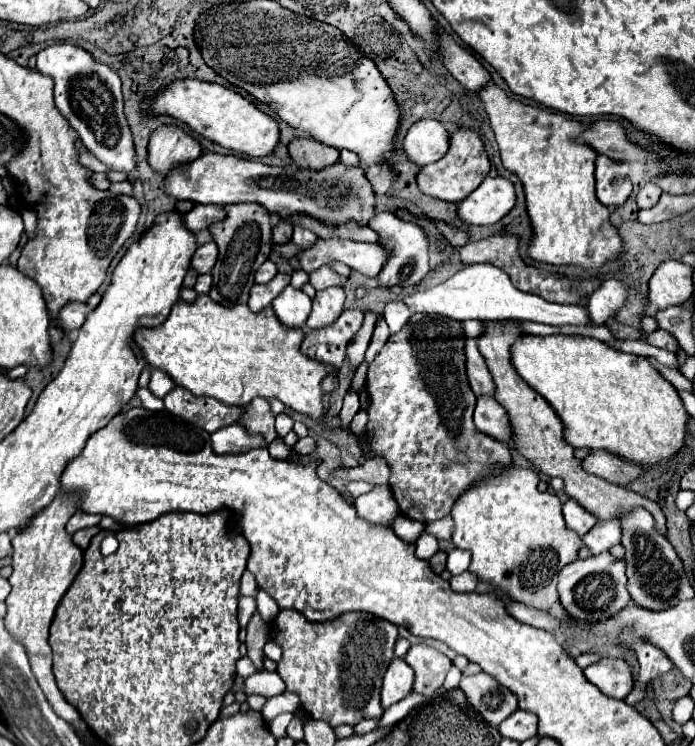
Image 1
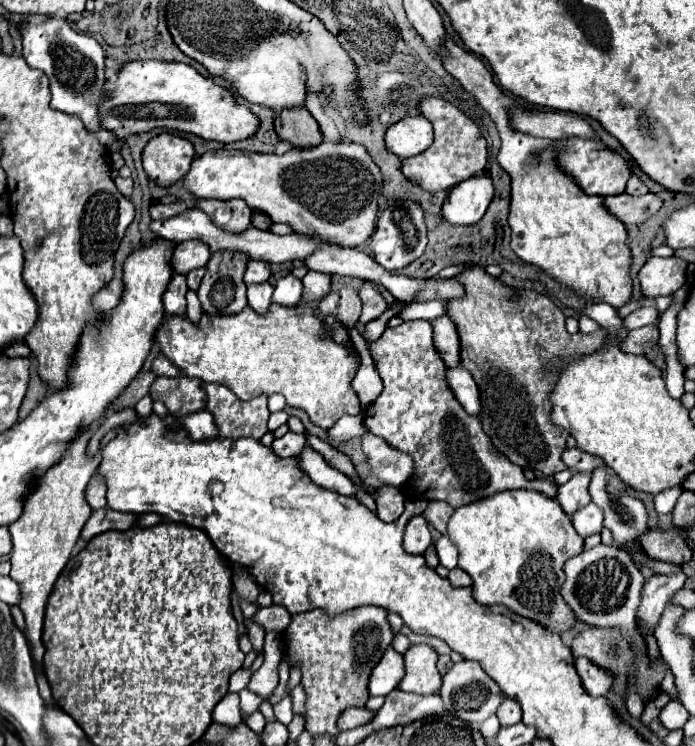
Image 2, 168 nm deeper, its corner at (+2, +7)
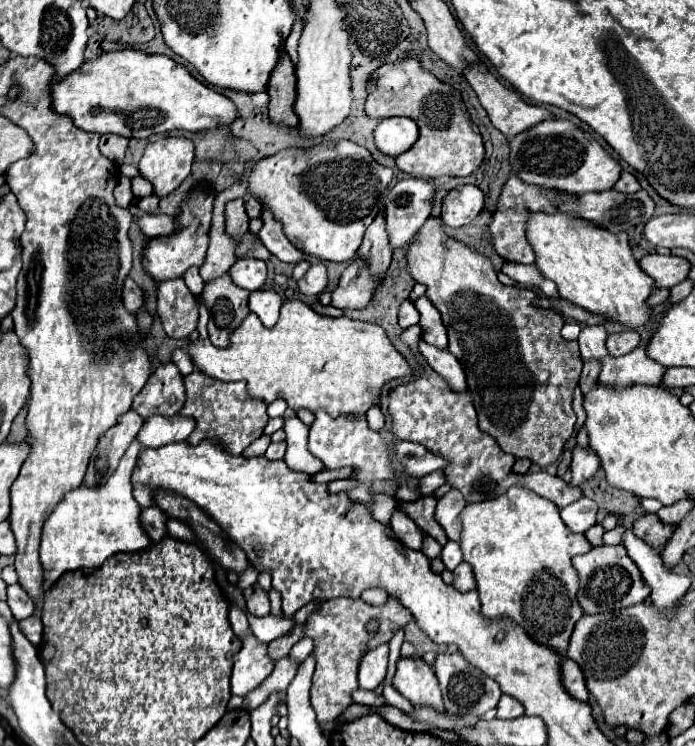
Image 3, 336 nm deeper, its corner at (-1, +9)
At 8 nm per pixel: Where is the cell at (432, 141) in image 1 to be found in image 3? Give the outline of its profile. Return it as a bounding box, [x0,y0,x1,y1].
[375,118,419,156]

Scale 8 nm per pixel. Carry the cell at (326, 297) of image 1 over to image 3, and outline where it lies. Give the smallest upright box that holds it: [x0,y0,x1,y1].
[297,264,327,296]

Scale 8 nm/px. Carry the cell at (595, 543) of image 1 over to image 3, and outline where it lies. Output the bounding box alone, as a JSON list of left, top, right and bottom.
[561,496,597,532]

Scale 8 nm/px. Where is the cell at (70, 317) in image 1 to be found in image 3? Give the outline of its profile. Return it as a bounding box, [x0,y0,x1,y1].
[123,278,143,314]

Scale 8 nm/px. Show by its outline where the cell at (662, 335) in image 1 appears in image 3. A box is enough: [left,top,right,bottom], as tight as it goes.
[607,330,639,356]

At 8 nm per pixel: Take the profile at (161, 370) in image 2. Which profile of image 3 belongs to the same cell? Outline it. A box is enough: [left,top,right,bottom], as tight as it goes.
[173,350,195,376]

